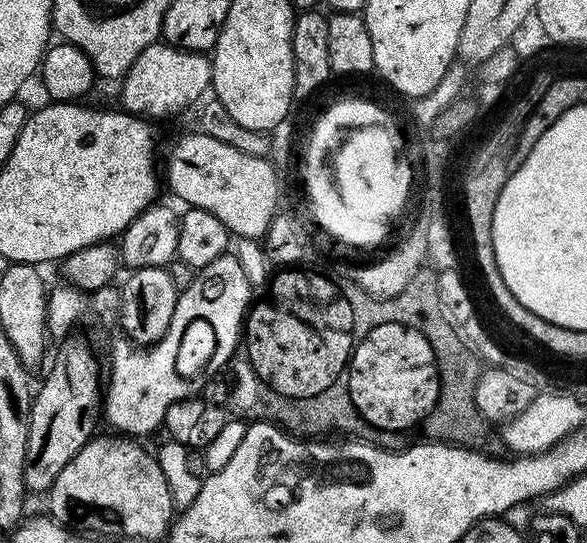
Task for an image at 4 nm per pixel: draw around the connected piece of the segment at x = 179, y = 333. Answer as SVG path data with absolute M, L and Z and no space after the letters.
M179 293L170 326L156 344L138 347L124 336L118 336L111 342L108 352L110 374L106 376L100 410L103 421L116 420L115 429L134 438L159 431L170 406L186 400L188 396L198 395L207 380L223 371L218 360L198 360L198 356L194 356L194 344L198 344L198 348L202 348L202 344L214 344L214 336L210 336L210 332L206 332L206 340L186 336L186 332L190 332L190 324L202 324L202 316L194 312L194 300L186 300L186 295Z

